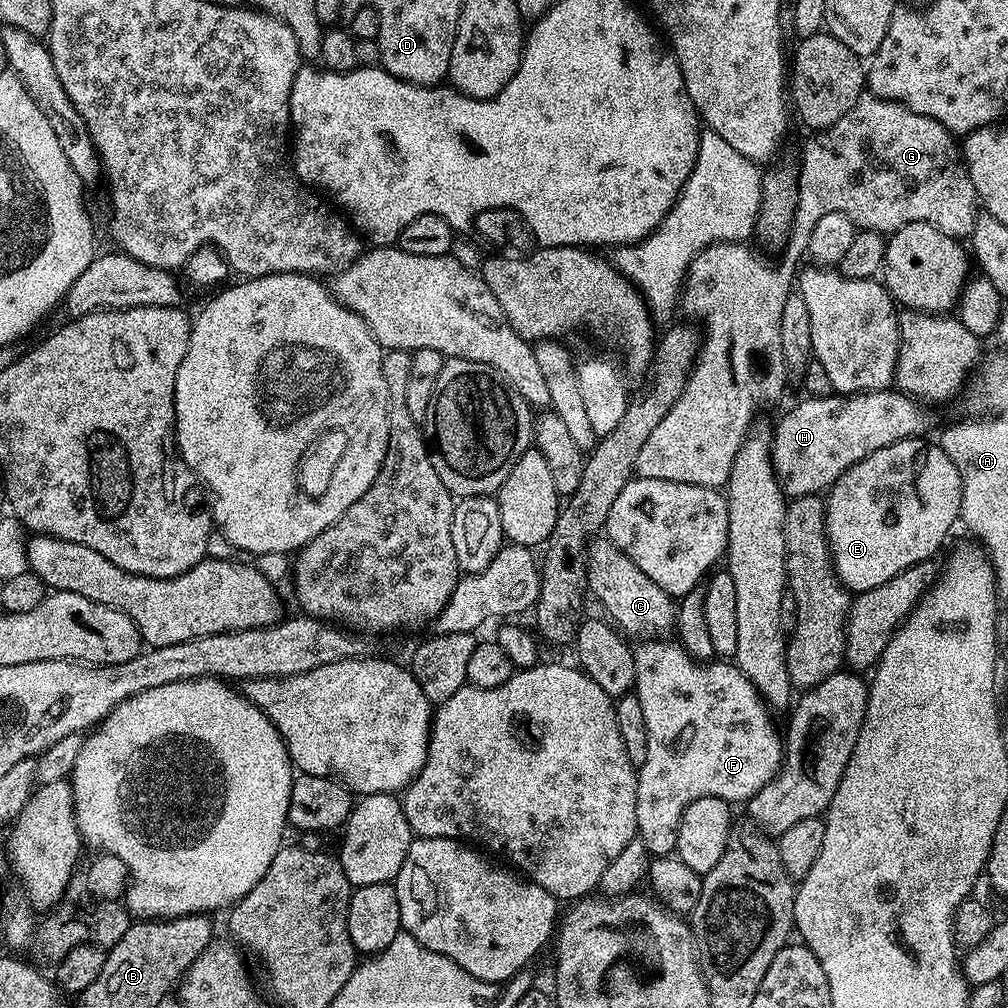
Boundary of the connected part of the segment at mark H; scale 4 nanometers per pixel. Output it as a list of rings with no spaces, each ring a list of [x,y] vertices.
[[[899,390],[849,392],[803,398],[780,421],[772,433],[772,469],[785,497],[814,496],[831,488],[850,466],[894,442],[925,435],[928,420],[921,401]]]

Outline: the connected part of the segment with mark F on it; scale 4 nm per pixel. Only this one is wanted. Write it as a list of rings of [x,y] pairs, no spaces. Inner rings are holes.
[[[648,638],[642,644],[636,644],[634,648],[634,670],[636,671],[636,687],[634,694],[638,702],[642,702],[642,718],[646,718],[646,762],[639,765],[636,773],[636,834],[645,843],[645,848],[650,857],[671,857],[676,850],[676,831],[680,825],[682,814],[690,802],[698,802],[703,796],[722,798],[729,802],[747,802],[762,786],[766,786],[780,772],[784,763],[784,740],[782,732],[772,725],[770,709],[764,703],[764,699],[758,694],[758,690],[742,674],[735,663],[732,662],[701,662],[696,660],[684,649],[679,642],[671,644],[668,638]]]

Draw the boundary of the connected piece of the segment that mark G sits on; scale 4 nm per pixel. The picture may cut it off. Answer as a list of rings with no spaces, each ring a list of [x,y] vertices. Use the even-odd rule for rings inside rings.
[[[864,92],[834,126],[819,129],[811,136],[814,137],[805,144],[798,166],[798,205],[780,260],[771,264],[763,251],[751,248],[751,243],[737,242],[712,244],[698,253],[688,267],[682,289],[682,312],[684,308],[686,315],[693,316],[688,317],[693,321],[704,320],[700,352],[688,374],[684,392],[674,406],[670,406],[666,418],[650,430],[650,438],[646,438],[642,450],[638,450],[637,477],[697,484],[717,490],[727,485],[730,466],[734,466],[734,458],[757,419],[756,407],[778,399],[784,392],[784,383],[789,383],[788,368],[782,358],[782,306],[786,306],[790,294],[788,287],[795,283],[796,266],[808,253],[811,231],[823,215],[846,213],[857,229],[870,229],[885,236],[918,221],[926,221],[959,240],[972,234],[978,215],[978,197],[953,133],[936,119],[918,115],[904,104]]]

